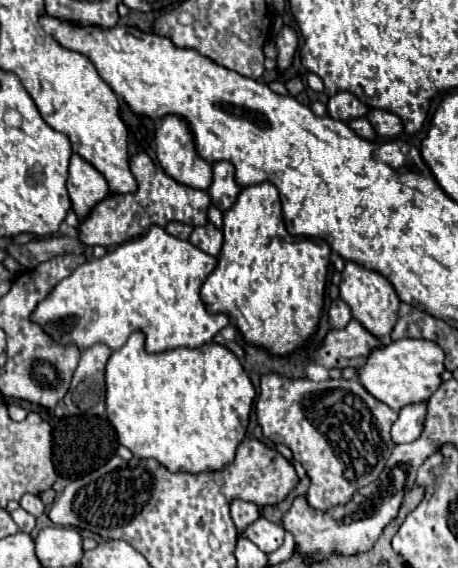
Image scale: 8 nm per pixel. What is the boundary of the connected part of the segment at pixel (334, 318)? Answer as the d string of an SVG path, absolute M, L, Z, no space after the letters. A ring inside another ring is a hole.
M339 298L339 300L333 300L331 302L331 308L329 308L329 322L333 328L345 328L351 320L351 308Z

